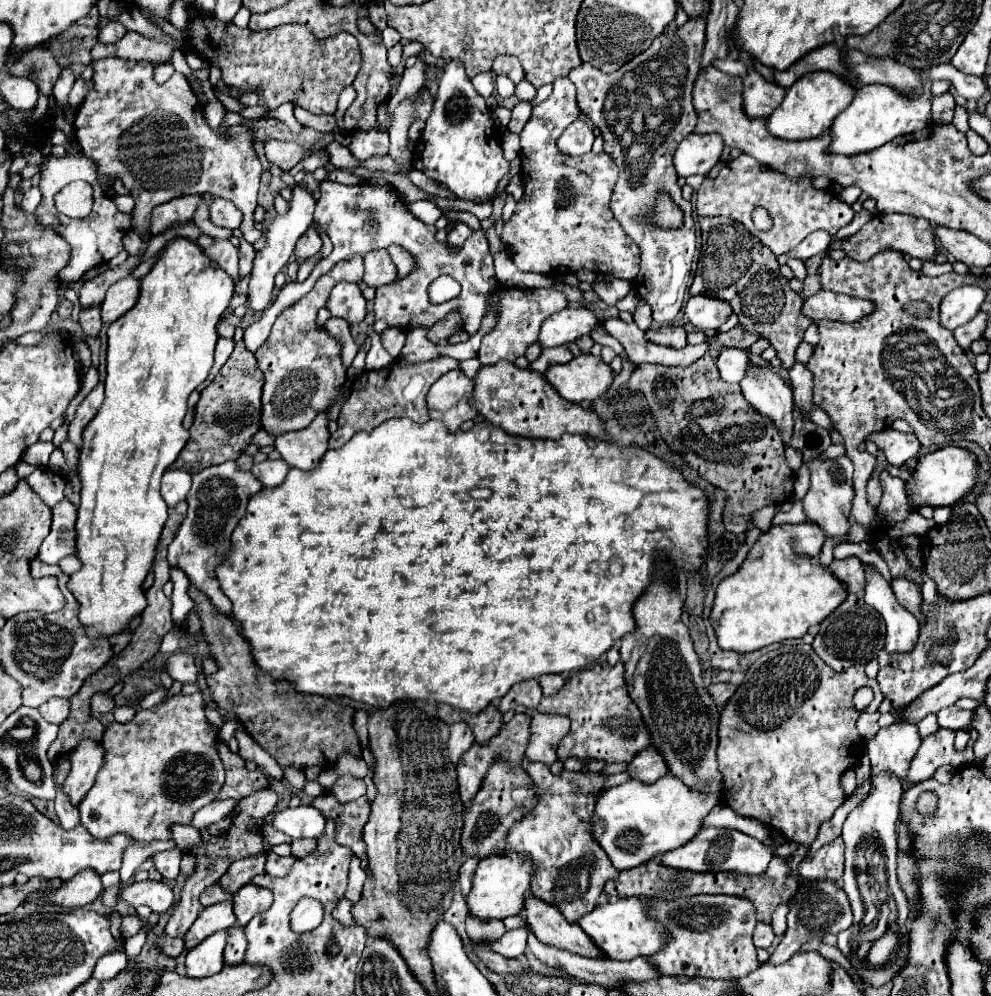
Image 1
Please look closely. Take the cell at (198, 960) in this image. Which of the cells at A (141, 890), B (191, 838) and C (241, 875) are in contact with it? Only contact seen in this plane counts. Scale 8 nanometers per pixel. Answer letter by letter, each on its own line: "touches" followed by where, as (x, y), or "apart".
A: apart
B: apart
C: apart

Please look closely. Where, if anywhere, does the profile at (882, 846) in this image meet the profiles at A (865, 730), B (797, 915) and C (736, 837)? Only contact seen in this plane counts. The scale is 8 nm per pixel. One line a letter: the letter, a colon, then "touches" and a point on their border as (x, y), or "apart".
A: apart
B: touches (849, 902)
C: apart

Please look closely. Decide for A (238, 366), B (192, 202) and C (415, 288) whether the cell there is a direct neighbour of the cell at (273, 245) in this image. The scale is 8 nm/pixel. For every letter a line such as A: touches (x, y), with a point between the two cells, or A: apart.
A: apart
B: apart
C: touches (313, 213)

